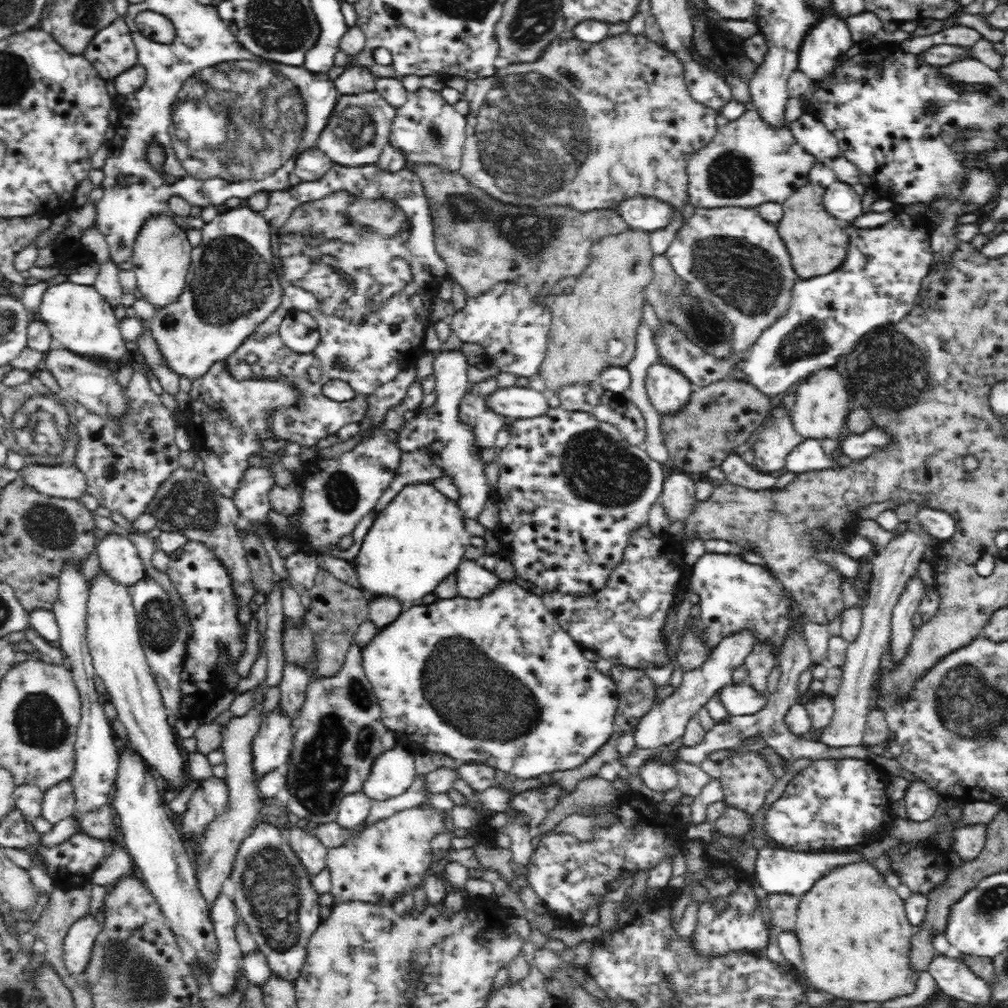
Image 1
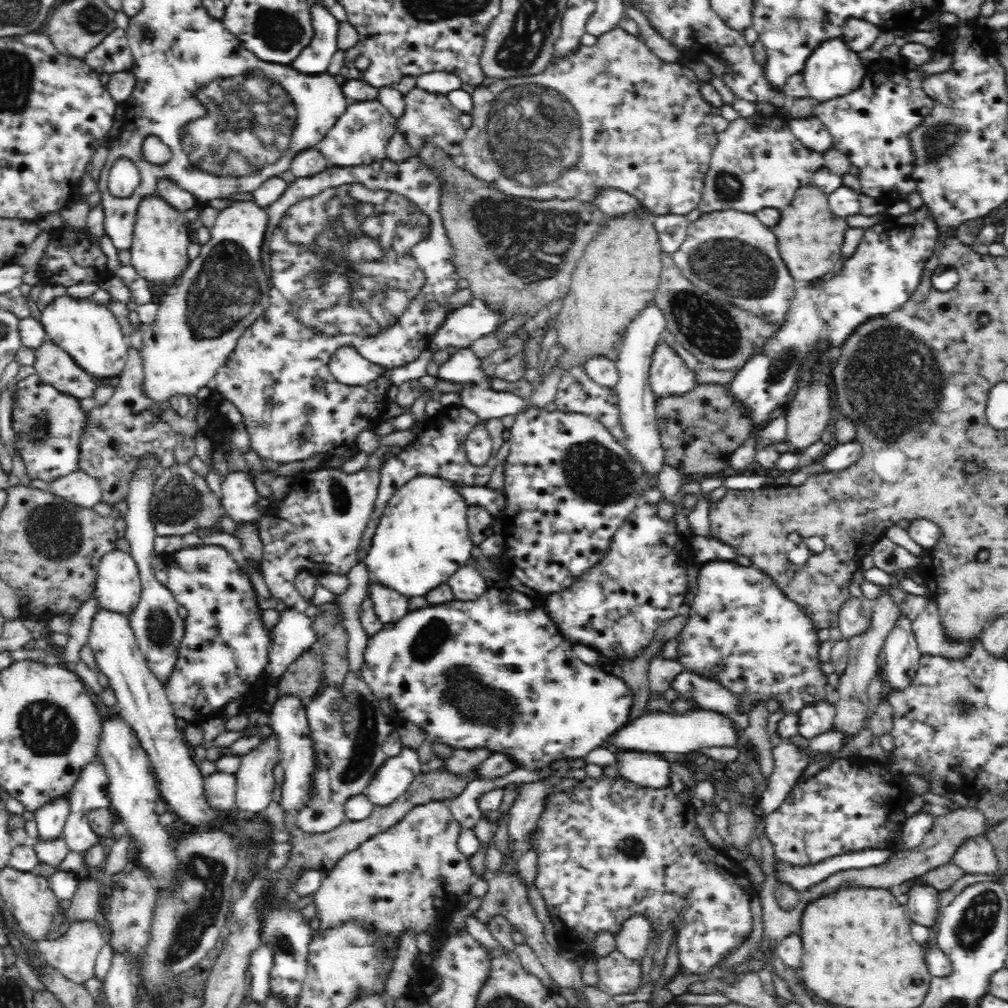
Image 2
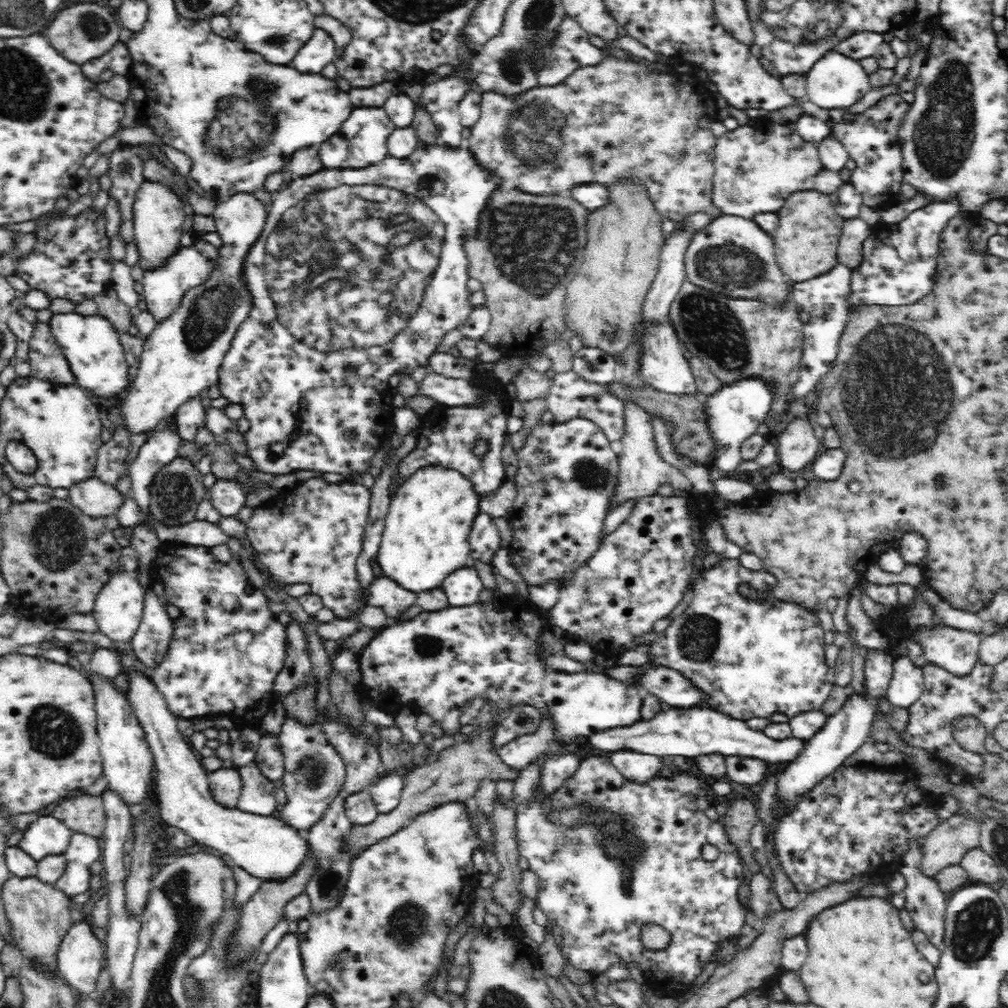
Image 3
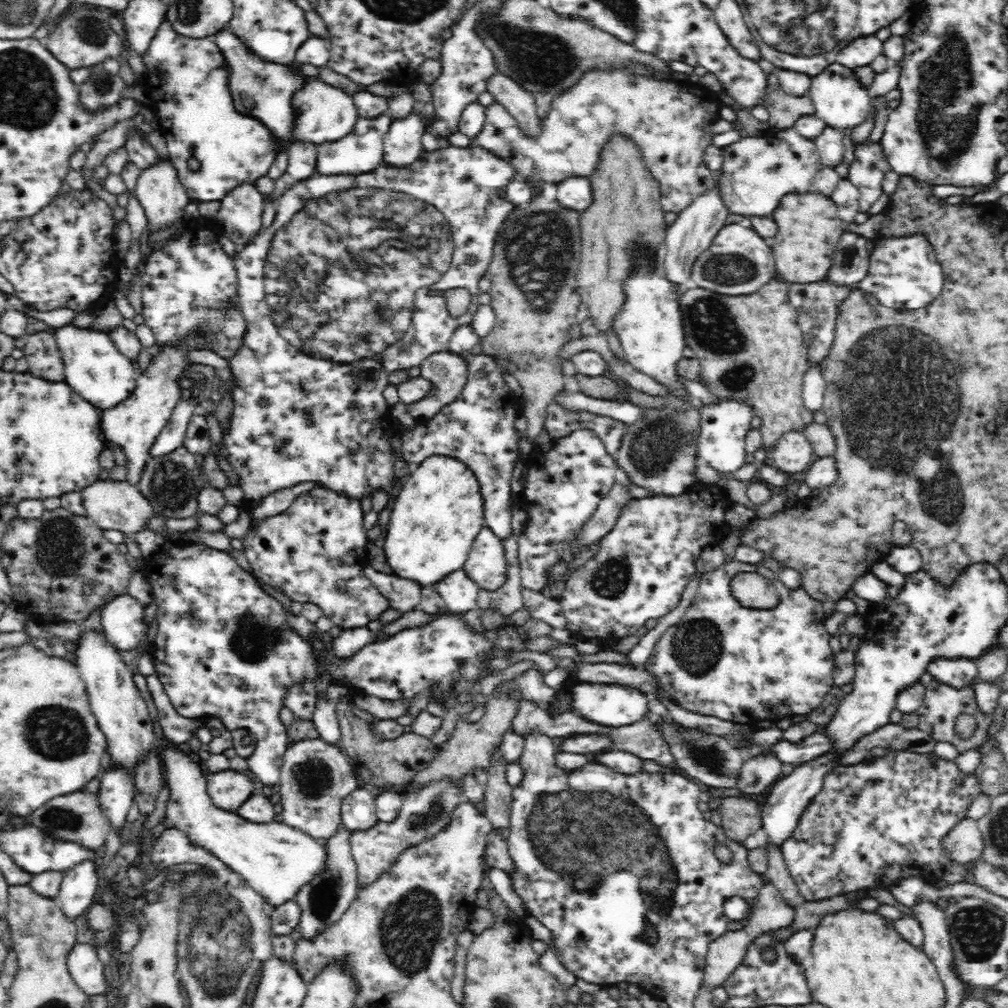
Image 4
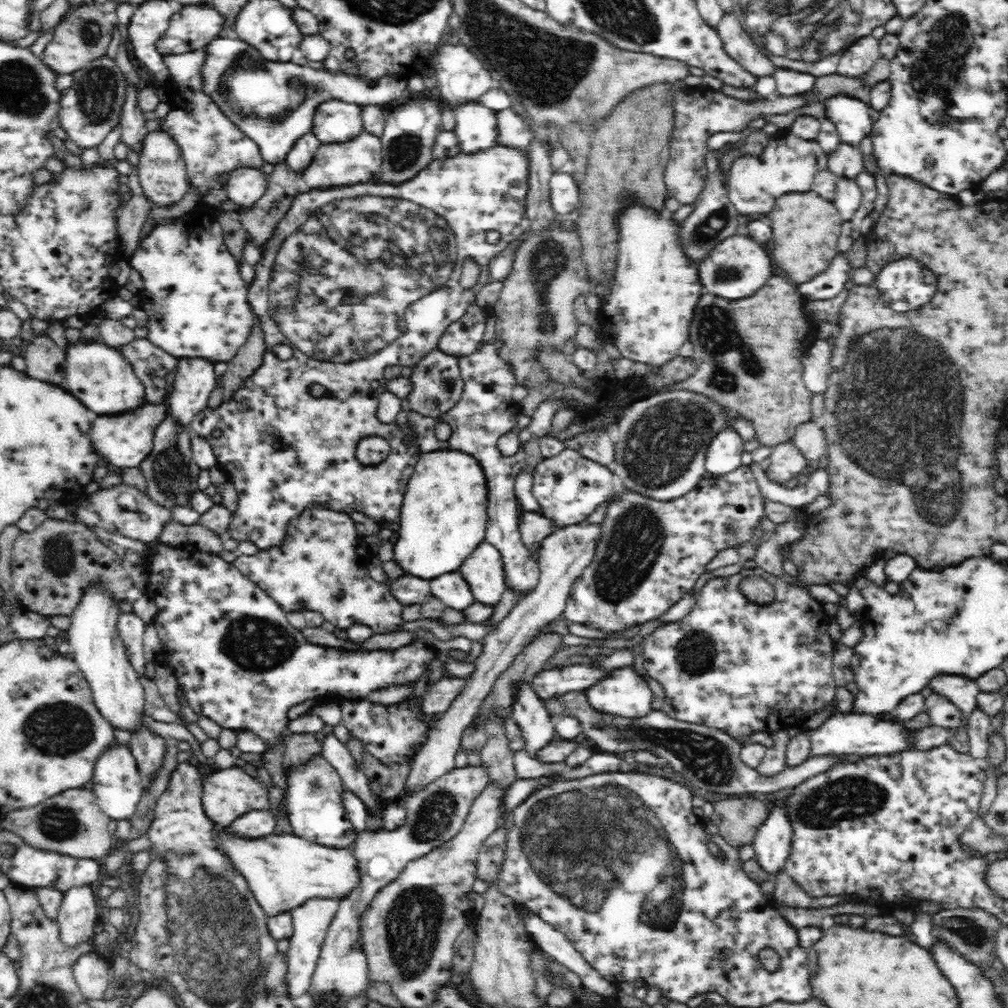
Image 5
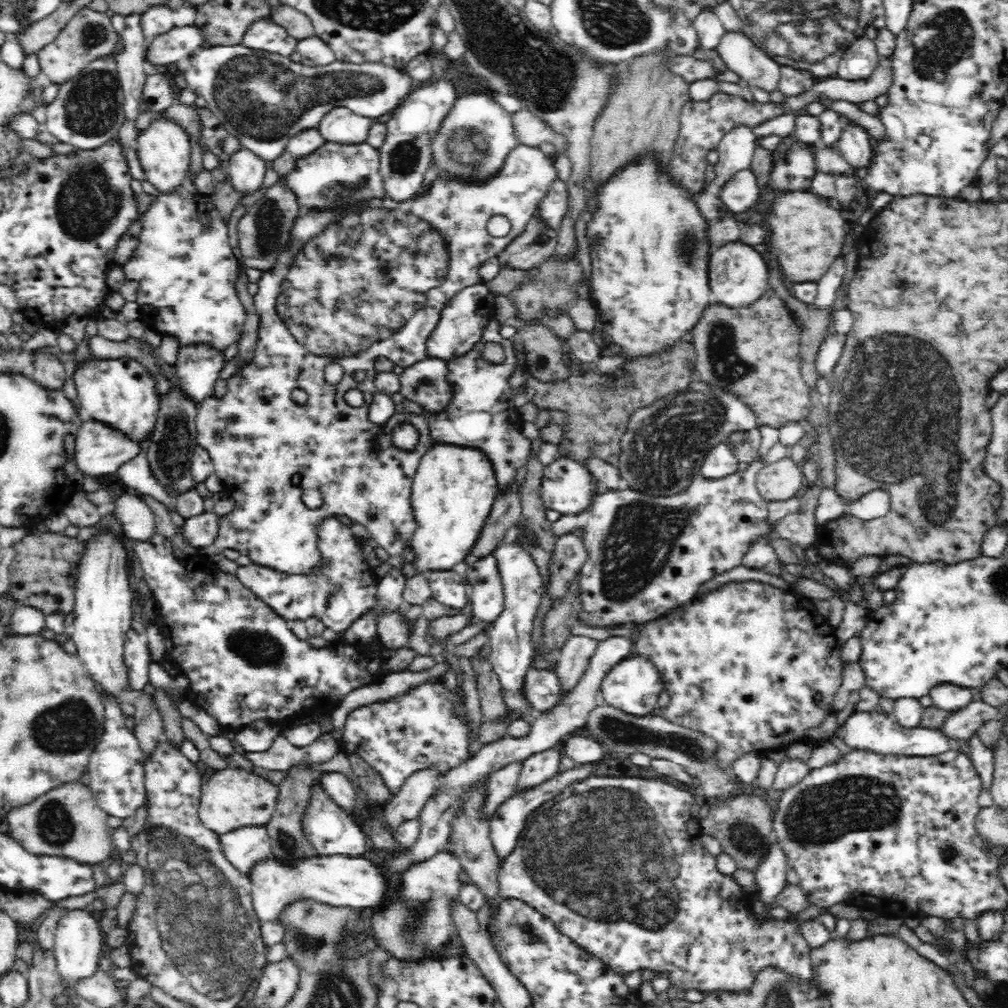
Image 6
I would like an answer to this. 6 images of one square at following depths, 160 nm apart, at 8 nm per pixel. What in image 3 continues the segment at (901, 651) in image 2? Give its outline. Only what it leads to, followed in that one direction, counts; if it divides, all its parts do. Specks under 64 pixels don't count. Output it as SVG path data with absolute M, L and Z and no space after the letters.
M897 654L893 658L892 676L885 697L892 704L907 708L923 691L923 670L906 654Z

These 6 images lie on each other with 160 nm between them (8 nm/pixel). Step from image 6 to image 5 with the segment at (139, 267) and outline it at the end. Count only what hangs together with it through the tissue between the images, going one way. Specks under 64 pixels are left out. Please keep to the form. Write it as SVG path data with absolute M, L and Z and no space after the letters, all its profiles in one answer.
M183 218L160 223L140 241L127 259L140 272L144 282L140 295L145 301L139 307L148 314L149 342L179 359L198 357L214 364L232 360L237 351L246 344L258 320L248 305L247 285L242 280L236 258L228 251L217 225L212 226L207 233L197 235L192 224Z

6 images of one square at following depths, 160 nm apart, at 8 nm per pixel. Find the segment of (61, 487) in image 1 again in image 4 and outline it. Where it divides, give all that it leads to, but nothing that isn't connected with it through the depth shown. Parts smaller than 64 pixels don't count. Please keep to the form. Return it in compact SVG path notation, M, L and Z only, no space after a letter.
M104 475L98 482L82 487L79 492L82 496L82 506L84 506L86 516L104 530L114 529L131 535L146 529L145 520L150 515L156 515L139 487L132 486L127 480L111 480Z

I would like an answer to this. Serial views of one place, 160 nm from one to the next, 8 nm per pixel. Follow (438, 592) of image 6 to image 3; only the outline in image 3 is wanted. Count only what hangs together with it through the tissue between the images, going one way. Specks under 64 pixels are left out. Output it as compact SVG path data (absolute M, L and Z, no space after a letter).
M472 566L456 570L450 574L450 578L444 580L442 588L448 597L450 606L468 606L480 602L480 594L484 589L484 583Z

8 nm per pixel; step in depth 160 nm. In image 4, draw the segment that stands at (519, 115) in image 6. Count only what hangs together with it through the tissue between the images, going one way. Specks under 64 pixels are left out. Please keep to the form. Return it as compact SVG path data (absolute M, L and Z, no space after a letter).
M594 68L592 70L586 70L582 73L582 76L569 88L563 90L558 96L555 96L550 102L550 110L544 118L539 118L539 128L541 131L537 135L530 135L520 127L520 123L506 110L506 107L498 101L492 101L485 106L485 119L482 125L482 130L478 131L476 137L473 138L472 143L487 150L490 154L497 156L500 160L507 162L512 167L518 179L529 180L531 184L535 186L546 186L546 184L560 184L562 181L570 177L590 177L602 162L602 150L609 144L612 137L624 137L631 140L636 148L639 150L641 159L645 164L645 167L650 171L651 177L659 184L661 207L665 212L682 212L687 206L692 204L693 200L701 197L703 194L710 192L717 188L716 175L717 173L710 170L704 163L704 150L712 144L712 138L714 138L714 132L712 131L712 124L719 118L719 103L715 95L710 93L707 88L704 88L701 84L695 84L688 81L686 78L676 77L670 81L651 79L642 75L635 75L628 73L625 70L615 70L612 68Z

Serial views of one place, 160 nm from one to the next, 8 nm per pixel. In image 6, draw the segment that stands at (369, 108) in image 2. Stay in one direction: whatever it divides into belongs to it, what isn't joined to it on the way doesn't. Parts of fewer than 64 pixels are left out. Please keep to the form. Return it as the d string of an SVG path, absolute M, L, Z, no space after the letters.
M326 141L310 156L296 160L294 172L286 178L286 183L290 190L298 195L298 204L303 210L312 206L328 206L328 204L337 207L344 205L344 202L358 204L360 200L385 196L379 164L379 149L366 141L349 145Z

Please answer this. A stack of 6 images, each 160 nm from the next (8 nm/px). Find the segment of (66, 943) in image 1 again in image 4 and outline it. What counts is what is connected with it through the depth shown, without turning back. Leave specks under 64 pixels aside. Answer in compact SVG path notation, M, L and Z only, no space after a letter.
M75 942L66 955L66 966L73 981L87 994L105 994L104 964L98 959L94 944Z

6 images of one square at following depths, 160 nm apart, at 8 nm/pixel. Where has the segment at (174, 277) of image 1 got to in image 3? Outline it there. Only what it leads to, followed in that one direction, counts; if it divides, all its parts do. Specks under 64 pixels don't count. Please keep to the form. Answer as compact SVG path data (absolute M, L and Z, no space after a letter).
M145 181L138 188L137 197L133 204L134 217L134 244L138 248L138 266L146 271L158 271L166 268L171 258L180 253L182 244L182 224L184 224L182 201L171 191L168 186Z

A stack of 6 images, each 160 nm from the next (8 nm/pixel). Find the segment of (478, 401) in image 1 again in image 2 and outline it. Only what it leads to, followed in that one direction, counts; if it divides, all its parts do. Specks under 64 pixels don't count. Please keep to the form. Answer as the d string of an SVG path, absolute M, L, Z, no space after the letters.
M454 405L444 408L436 416L426 418L424 424L426 428L422 434L415 438L410 444L404 446L398 454L386 457L381 461L380 484L375 502L374 510L369 516L368 522L362 531L361 547L369 548L371 546L371 538L377 529L380 517L392 498L392 495L412 478L416 476L429 476L430 478L441 478L442 480L460 483L464 486L486 486L490 480L494 467L498 464L496 456L498 450L507 439L506 429L503 427L500 419L490 419L486 422L489 429L489 437L492 439L492 452L490 458L482 465L476 466L468 459L466 452L466 440L468 434L480 424L482 419L472 410L462 405Z

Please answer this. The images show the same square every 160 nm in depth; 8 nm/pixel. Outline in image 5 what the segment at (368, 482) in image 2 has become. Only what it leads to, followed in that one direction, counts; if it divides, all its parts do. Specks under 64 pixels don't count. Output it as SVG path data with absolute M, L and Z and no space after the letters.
M311 506L310 508L304 509L300 514L297 514L295 517L292 517L286 524L283 530L282 542L278 546L270 546L270 548L264 548L264 550L258 550L256 554L252 556L246 556L246 554L236 553L236 560L234 564L238 567L238 570L242 571L242 574L245 574L252 582L256 583L259 587L262 587L262 590L265 590L270 597L272 597L282 609L287 613L294 611L304 611L310 609L313 611L318 611L322 613L324 620L332 623L336 629L343 629L350 631L354 625L362 624L368 626L372 634L385 634L392 632L400 632L402 630L400 626L404 624L404 620L401 618L402 606L389 591L389 588L385 585L384 582L378 582L373 578L370 578L369 570L367 567L367 560L369 554L367 552L367 547L363 542L362 535L358 534L356 531L356 523L352 519L352 513L346 511L338 511L336 509L330 509L328 507L319 507Z

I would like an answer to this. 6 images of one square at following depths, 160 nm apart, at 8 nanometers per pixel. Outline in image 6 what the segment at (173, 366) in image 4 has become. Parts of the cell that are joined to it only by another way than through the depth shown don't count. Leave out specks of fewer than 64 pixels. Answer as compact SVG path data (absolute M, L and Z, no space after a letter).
M85 419L75 436L74 460L80 472L96 479L99 476L117 472L126 462L136 458L144 446L145 444L142 442L130 437L120 429L108 425L108 423Z

